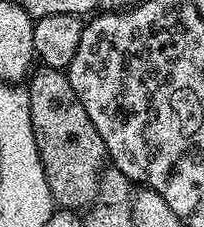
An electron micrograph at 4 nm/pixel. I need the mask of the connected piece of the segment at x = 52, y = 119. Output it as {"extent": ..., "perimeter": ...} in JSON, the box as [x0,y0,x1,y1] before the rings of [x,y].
{"extent":[25,66,109,209],"perimeter":[[[40,66],[30,76],[25,90],[41,165],[45,169],[52,197],[63,209],[90,208],[100,194],[103,168],[109,163],[101,133],[97,133],[93,121],[89,121],[85,105],[77,101],[73,85],[60,68]]]}

